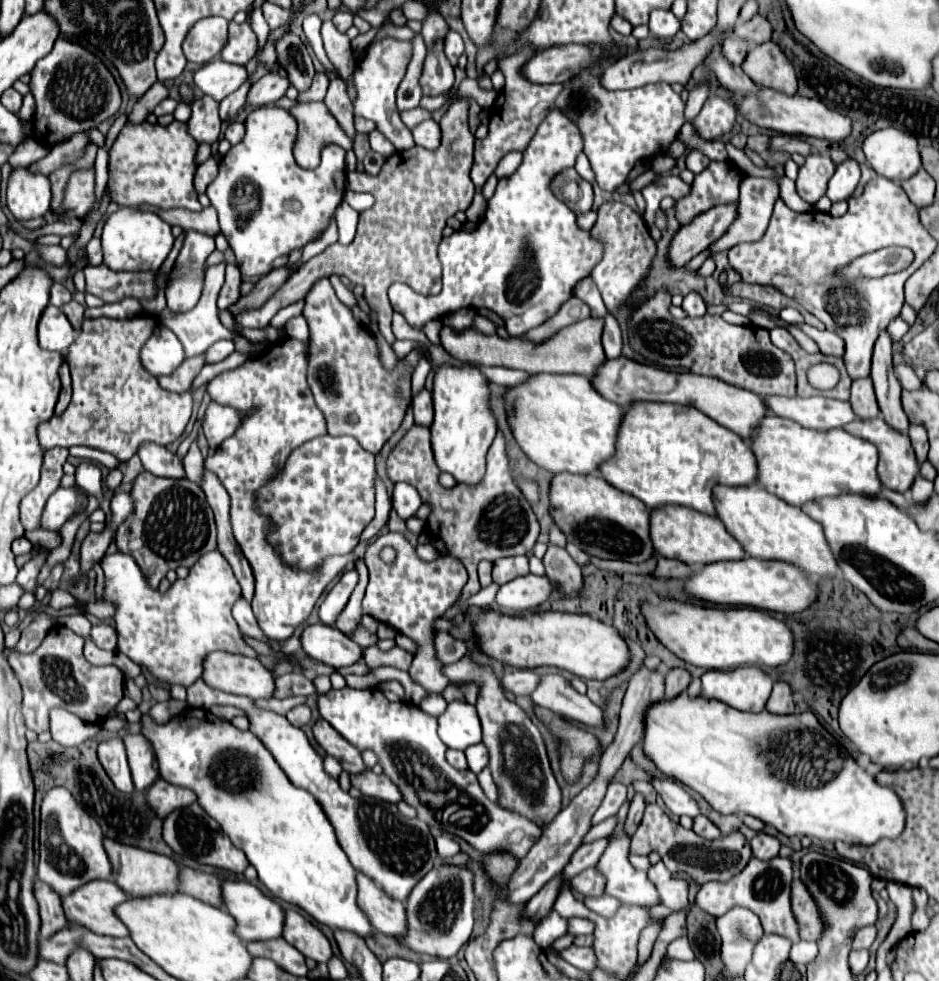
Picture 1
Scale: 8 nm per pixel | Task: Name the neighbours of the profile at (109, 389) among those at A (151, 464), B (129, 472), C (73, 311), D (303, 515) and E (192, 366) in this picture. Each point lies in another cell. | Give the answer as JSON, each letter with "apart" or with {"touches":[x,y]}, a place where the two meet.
{"A":{"touches":[153,443]},"B":{"touches":[129,459]},"C":{"touches":[81,327]},"D":"apart","E":{"touches":[168,389]}}

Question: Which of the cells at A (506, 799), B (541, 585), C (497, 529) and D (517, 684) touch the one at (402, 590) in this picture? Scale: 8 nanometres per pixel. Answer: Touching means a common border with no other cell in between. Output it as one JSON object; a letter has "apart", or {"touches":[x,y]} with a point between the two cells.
{"A":{"touches":[444,674]},"B":"apart","C":{"touches":[466,581]},"D":"apart"}

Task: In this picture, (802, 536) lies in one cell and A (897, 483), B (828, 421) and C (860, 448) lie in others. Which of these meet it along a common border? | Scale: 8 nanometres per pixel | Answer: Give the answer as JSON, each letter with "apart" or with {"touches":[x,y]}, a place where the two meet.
{"A":"apart","B":"apart","C":{"touches":[777,496]}}

